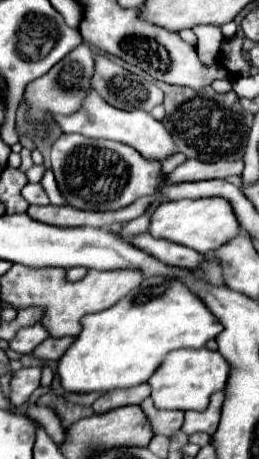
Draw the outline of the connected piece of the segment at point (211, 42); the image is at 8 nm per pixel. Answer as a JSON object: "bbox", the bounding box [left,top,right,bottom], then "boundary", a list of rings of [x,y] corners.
{"bbox":[194,25,224,65],"boundary":[[[198,25],[194,27],[194,33],[198,37],[198,57],[202,63],[212,65],[218,61],[220,57],[220,45],[224,41],[222,33],[218,27],[214,25]]]}

